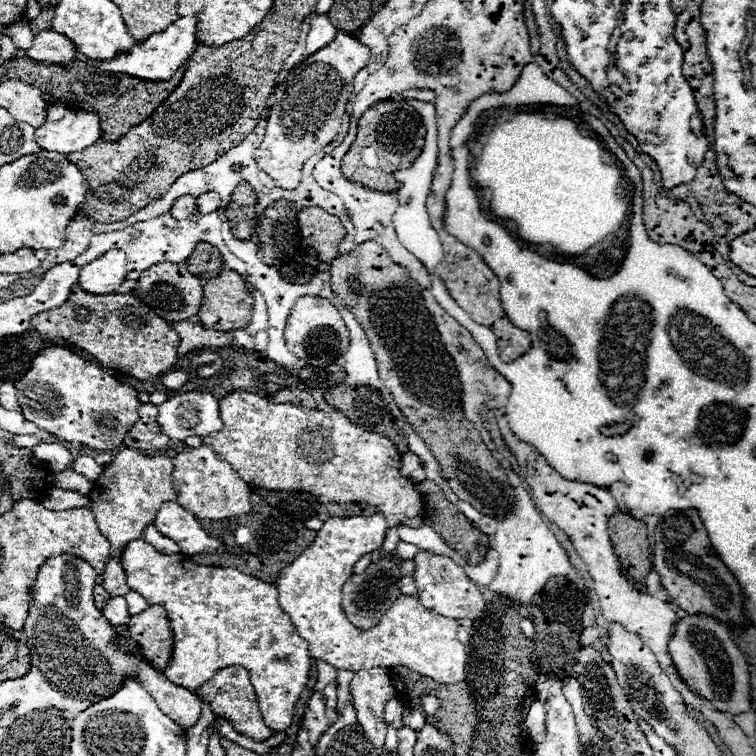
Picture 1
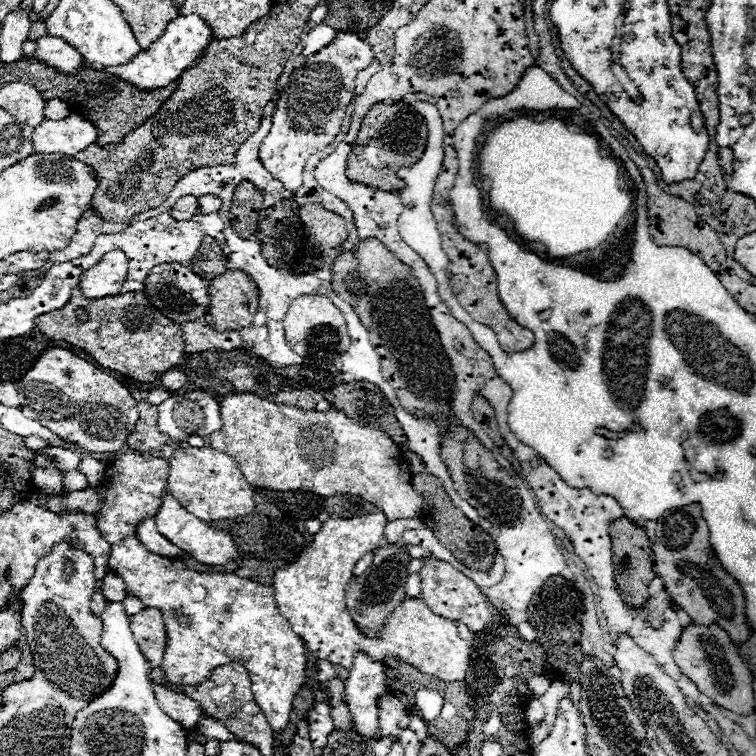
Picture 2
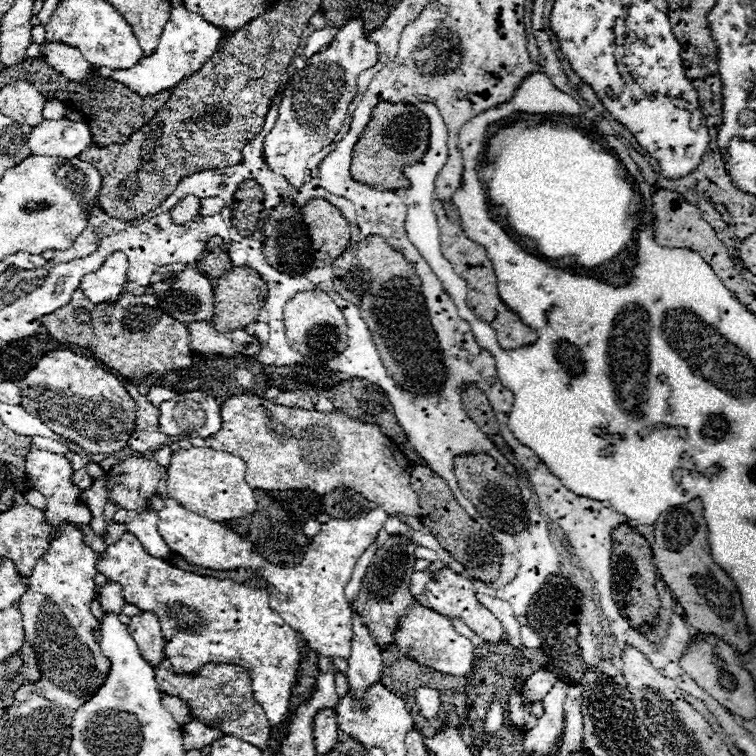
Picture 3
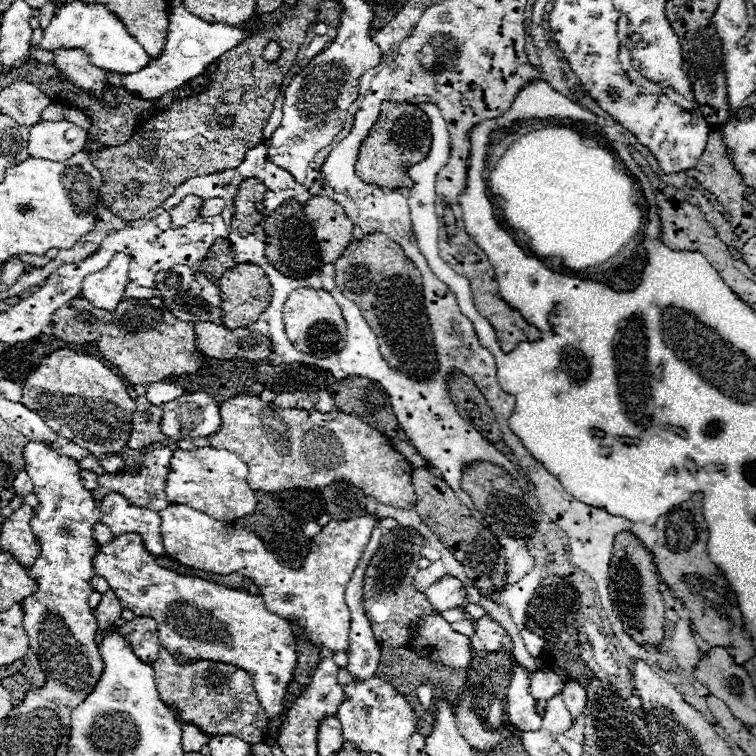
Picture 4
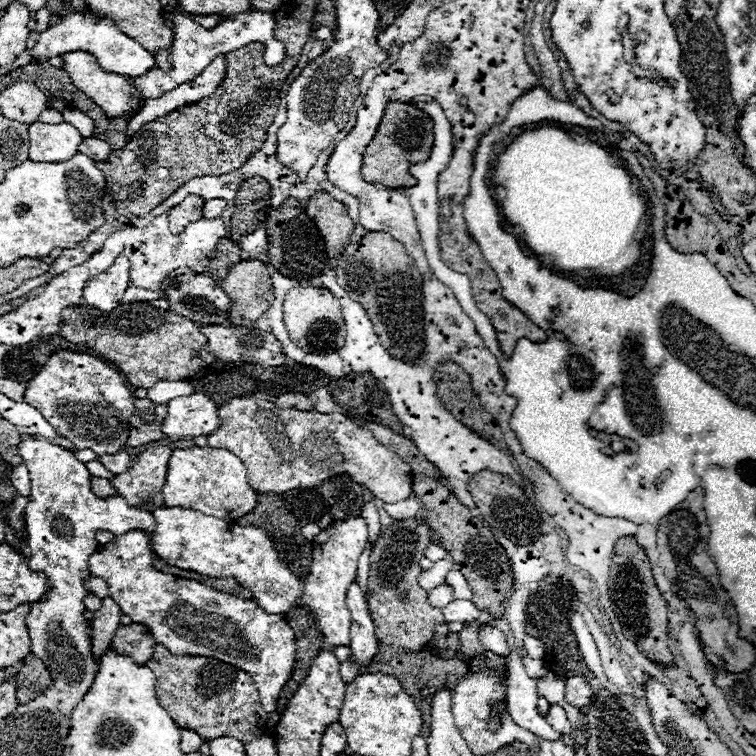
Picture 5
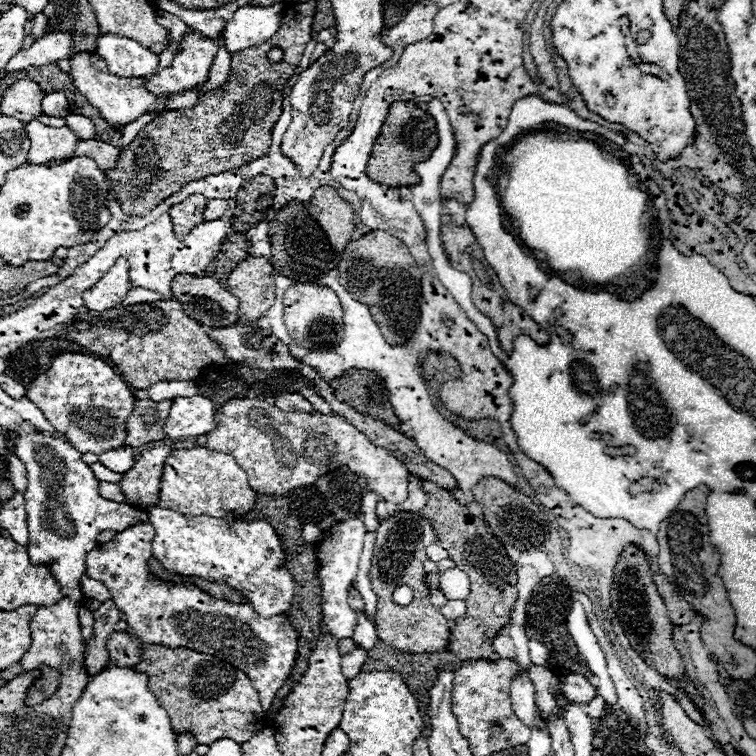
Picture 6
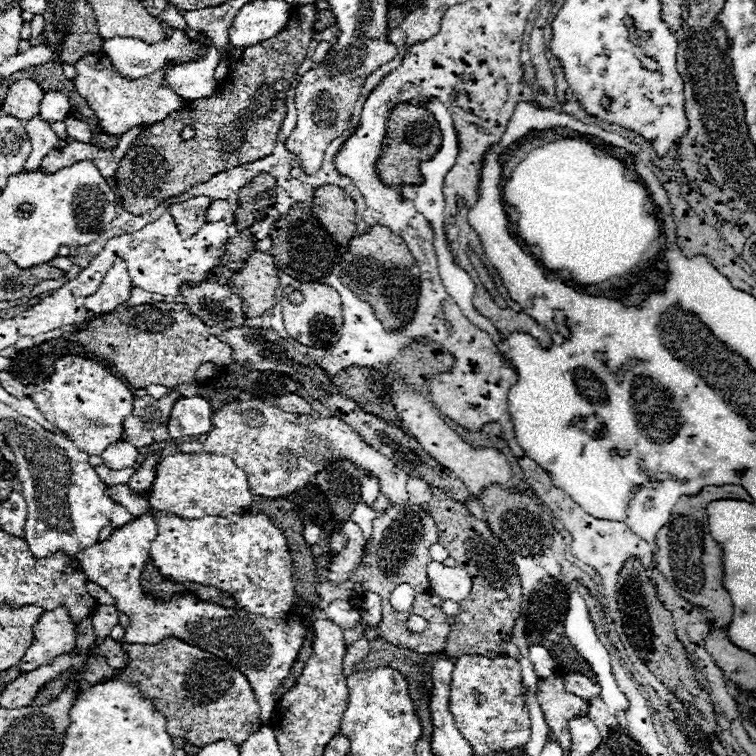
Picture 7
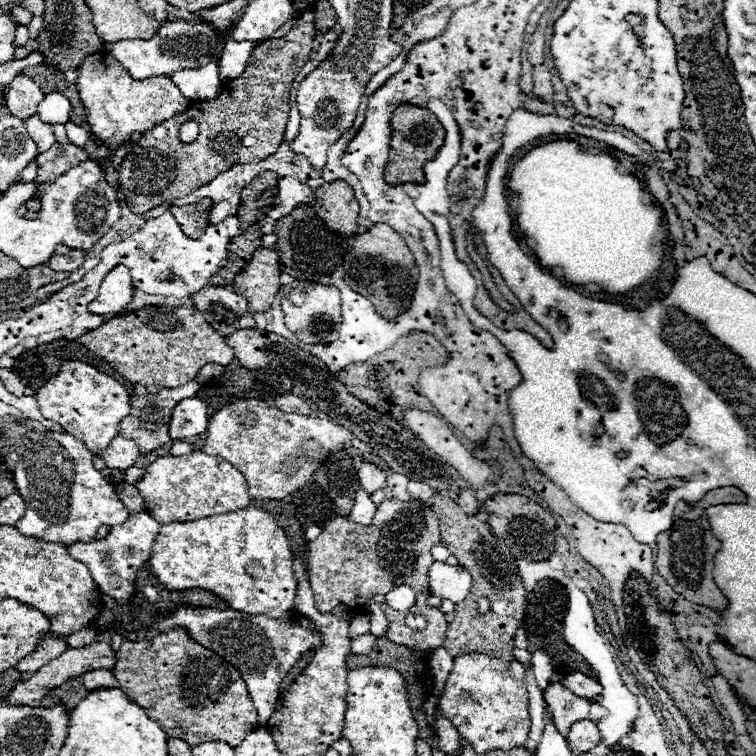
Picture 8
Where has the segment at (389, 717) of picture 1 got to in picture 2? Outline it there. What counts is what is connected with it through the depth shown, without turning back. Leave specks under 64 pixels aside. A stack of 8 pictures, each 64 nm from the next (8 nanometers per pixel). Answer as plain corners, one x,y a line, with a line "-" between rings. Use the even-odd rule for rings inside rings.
382,696
378,700
378,722
382,728
382,736
392,734
394,738
398,738
400,730
408,728
408,712
398,698

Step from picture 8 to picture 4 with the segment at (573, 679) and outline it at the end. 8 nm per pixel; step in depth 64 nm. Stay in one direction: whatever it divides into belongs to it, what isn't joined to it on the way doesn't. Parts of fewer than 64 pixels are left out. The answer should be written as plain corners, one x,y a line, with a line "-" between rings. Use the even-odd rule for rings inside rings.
576,680
568,682
564,686
564,704
566,704
568,712
572,714
572,718
576,720
582,714
584,704
586,704
586,690
584,690
584,686
578,684

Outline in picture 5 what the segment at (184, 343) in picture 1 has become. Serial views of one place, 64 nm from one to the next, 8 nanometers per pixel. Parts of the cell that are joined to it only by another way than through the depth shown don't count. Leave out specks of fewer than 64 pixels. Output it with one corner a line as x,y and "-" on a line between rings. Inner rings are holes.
200,326
200,332
208,338
206,350
216,354
224,362
252,362
262,366
282,366
284,354
280,342
264,330
242,328
242,326

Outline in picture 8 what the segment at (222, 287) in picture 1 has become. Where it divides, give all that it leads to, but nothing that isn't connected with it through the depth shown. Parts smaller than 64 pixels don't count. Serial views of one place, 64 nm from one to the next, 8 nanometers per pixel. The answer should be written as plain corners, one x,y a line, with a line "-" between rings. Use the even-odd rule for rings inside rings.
258,248
244,270
234,278
232,286
248,300
252,314
266,312
282,288
278,254
268,248

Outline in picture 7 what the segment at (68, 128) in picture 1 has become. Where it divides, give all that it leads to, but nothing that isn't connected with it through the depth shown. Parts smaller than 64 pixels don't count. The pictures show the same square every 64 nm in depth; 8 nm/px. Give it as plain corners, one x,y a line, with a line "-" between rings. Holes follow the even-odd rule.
34,116
32,120
28,120
24,124
24,128
26,128
28,138
32,142
32,152
30,152
28,160
26,160
24,170
36,170
36,168
40,168
42,158
50,150
54,150
54,148
66,148
72,142
70,138
62,140
60,136
56,136
56,132
50,128
50,124
44,122
44,120
40,120
40,116

